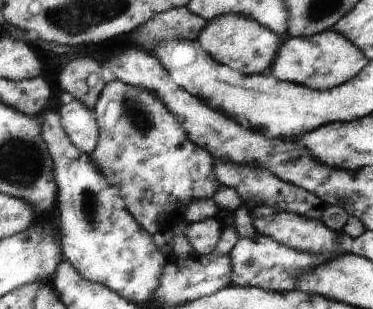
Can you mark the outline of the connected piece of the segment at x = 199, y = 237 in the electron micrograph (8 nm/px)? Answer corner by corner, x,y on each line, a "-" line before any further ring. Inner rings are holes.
215,215
211,218
188,224
185,236
187,236
189,244
195,248
199,255
211,254
218,246
225,227
226,225
222,222
222,219

